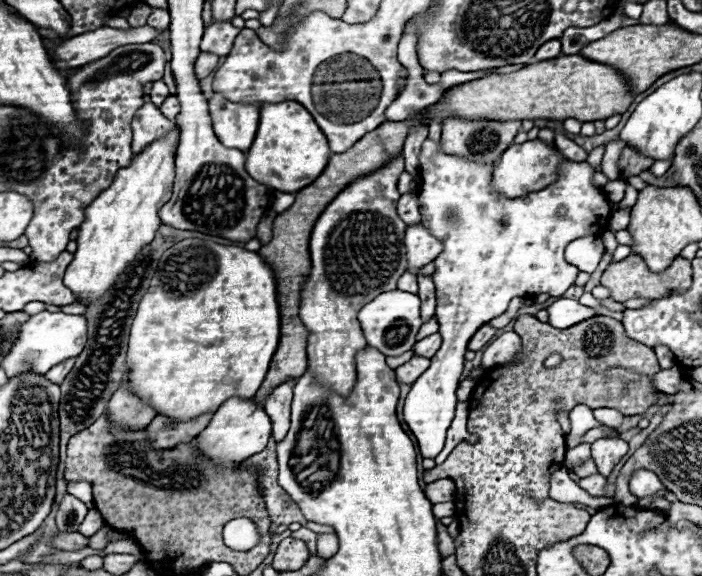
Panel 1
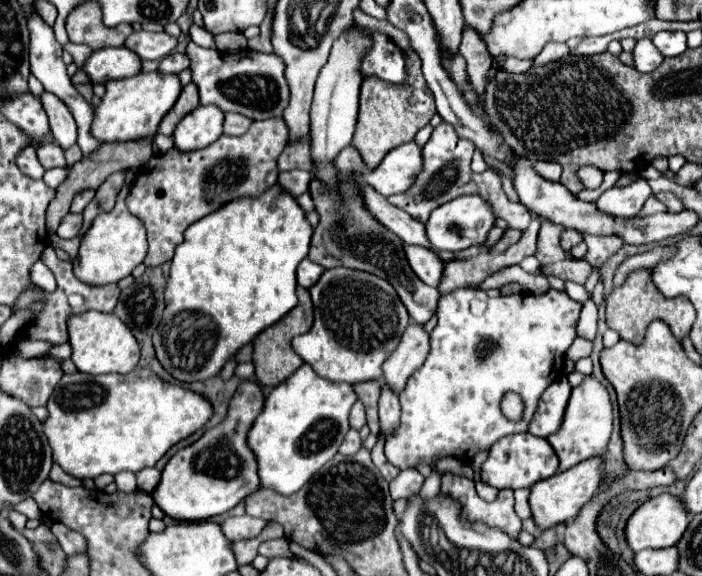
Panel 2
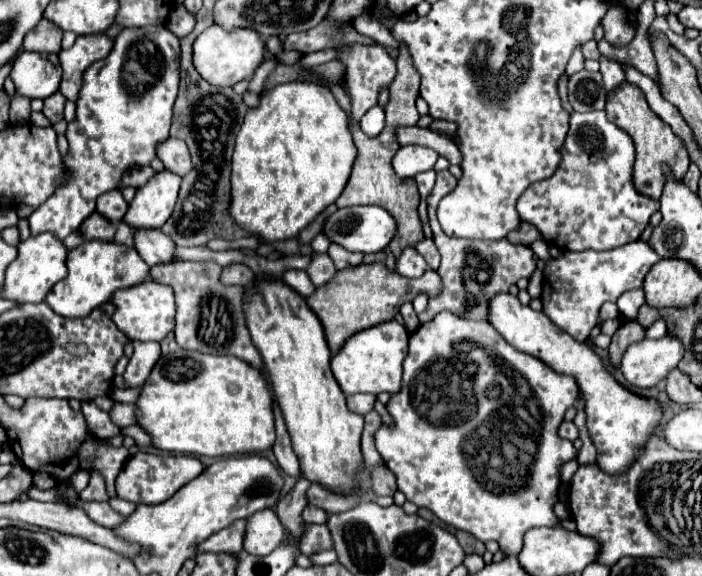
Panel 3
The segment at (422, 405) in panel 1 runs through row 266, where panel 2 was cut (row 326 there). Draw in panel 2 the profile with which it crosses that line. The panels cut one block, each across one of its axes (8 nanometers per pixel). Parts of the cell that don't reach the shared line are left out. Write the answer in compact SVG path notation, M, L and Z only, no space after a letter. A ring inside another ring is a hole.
M468 290L440 296L436 312L438 324L430 334L430 352L422 368L410 376L406 390L400 394L402 418L396 434L386 442L386 458L402 470L414 468L418 460L430 464L432 456L454 456L462 462L470 462L480 450L490 448L502 436L526 432L538 398L562 372L564 352L576 338L580 310L580 302L574 302L568 294L558 290L550 290L542 296L512 294L490 298L486 292ZM508 392L518 394L524 402L524 414L518 422L508 420L500 410L500 402Z

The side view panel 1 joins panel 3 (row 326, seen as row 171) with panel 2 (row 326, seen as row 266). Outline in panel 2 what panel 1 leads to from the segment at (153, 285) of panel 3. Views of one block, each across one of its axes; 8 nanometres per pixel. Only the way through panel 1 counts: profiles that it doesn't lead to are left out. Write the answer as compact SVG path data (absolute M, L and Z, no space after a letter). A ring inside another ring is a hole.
M88 310L68 318L68 342L72 346L72 362L86 374L128 374L140 360L140 346L134 334L114 314Z

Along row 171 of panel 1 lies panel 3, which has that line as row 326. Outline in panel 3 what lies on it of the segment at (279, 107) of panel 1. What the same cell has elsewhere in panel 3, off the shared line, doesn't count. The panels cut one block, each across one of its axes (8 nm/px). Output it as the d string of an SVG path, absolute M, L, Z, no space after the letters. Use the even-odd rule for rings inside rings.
M258 276L254 286L246 288L244 316L298 452L302 474L336 492L352 490L358 486L354 474L362 468L360 434L364 422L360 414L348 410L346 396L330 370L330 348L322 322L302 294L268 276Z

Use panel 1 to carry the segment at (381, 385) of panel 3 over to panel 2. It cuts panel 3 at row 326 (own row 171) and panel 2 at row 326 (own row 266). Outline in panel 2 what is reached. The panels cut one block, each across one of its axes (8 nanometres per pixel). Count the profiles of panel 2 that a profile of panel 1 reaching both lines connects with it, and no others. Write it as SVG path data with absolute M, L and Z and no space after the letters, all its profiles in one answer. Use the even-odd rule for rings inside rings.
M332 268L326 270L320 276L320 280L310 288L310 296L314 302L314 324L306 334L300 334L292 340L292 348L296 350L296 354L300 354L302 360L314 368L316 374L320 374L330 382L358 384L366 380L380 380L384 360L398 346L402 332L410 324L408 310L404 308L392 284L368 272L350 268Z

